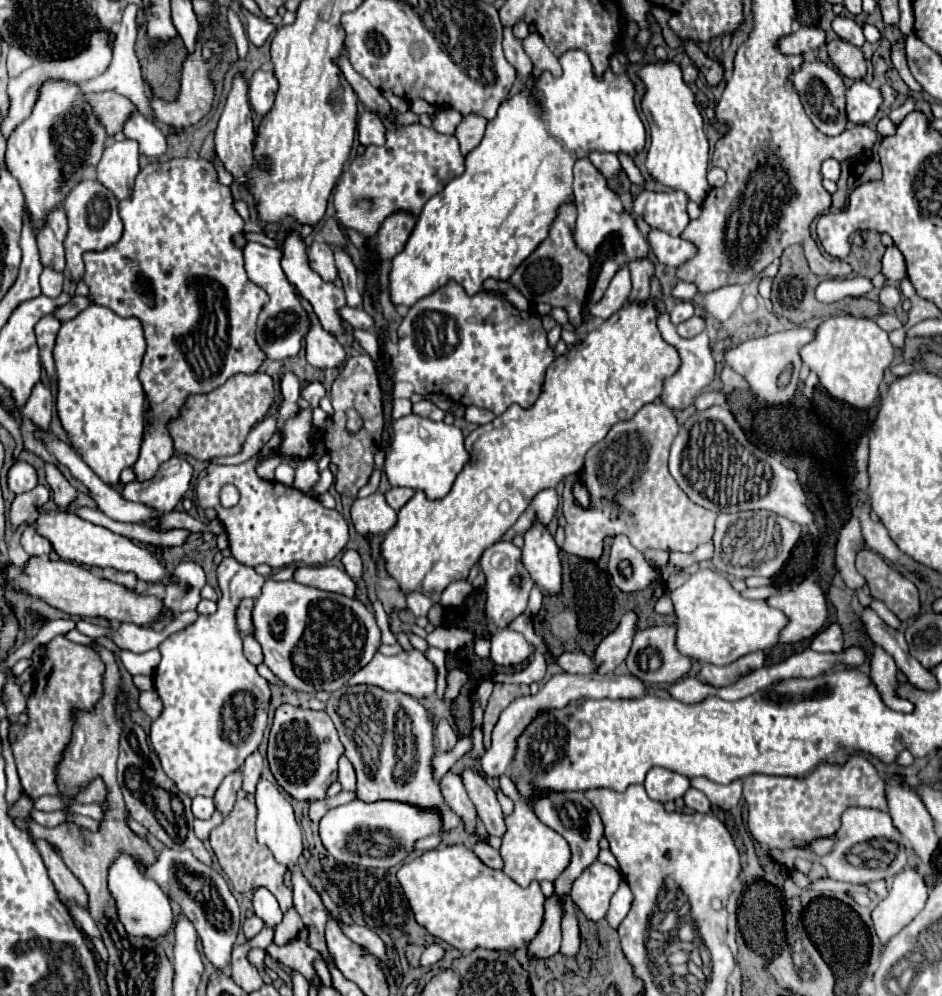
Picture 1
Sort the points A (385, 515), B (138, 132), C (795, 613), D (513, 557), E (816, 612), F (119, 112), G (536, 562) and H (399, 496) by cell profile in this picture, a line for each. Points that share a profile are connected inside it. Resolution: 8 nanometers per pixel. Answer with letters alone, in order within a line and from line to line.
A
B
C E
D
F
G
H

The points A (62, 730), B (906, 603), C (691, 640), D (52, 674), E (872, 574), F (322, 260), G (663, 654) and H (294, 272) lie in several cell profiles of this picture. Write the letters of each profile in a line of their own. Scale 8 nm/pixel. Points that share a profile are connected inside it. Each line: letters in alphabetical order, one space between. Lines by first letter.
A D
B E
C
F
G
H

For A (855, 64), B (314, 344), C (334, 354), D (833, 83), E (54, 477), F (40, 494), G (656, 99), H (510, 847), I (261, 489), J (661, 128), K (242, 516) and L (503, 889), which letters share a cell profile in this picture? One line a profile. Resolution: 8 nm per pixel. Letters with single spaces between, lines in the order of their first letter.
A
B C
D
E
F
G J
H
I K
L

